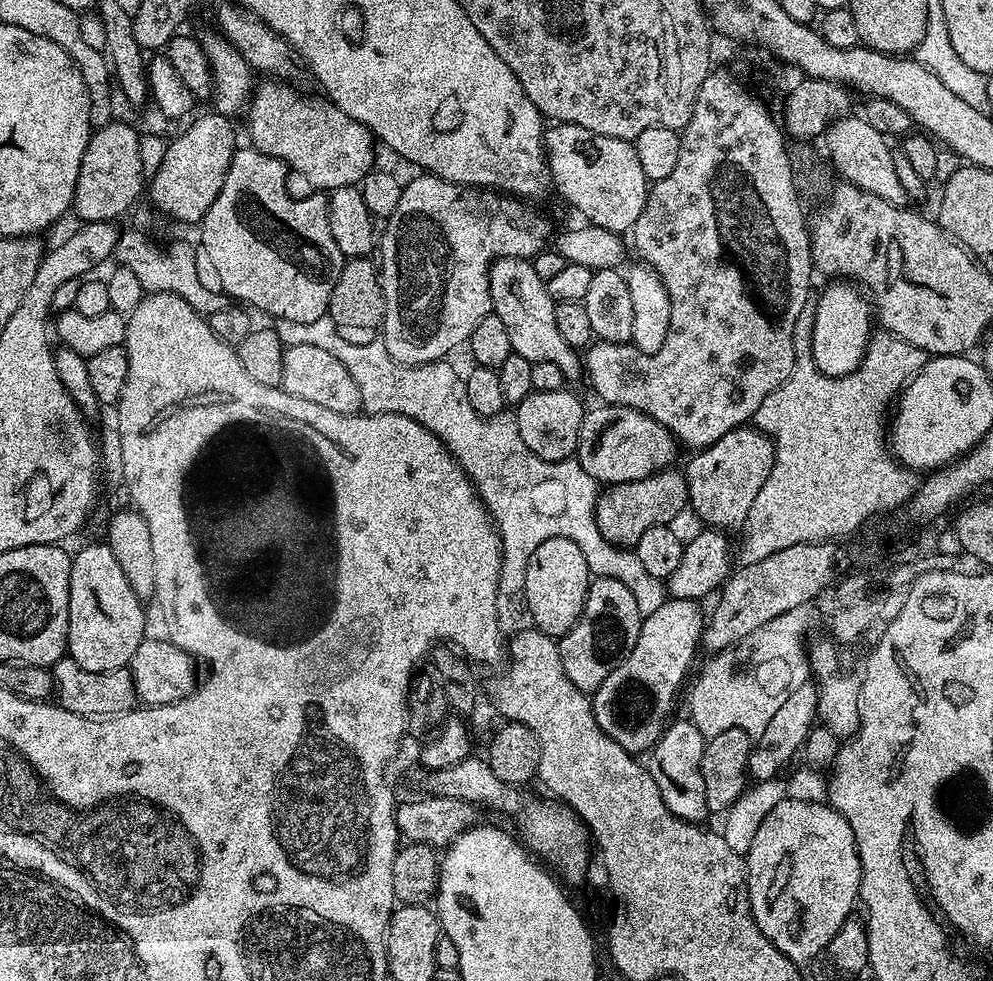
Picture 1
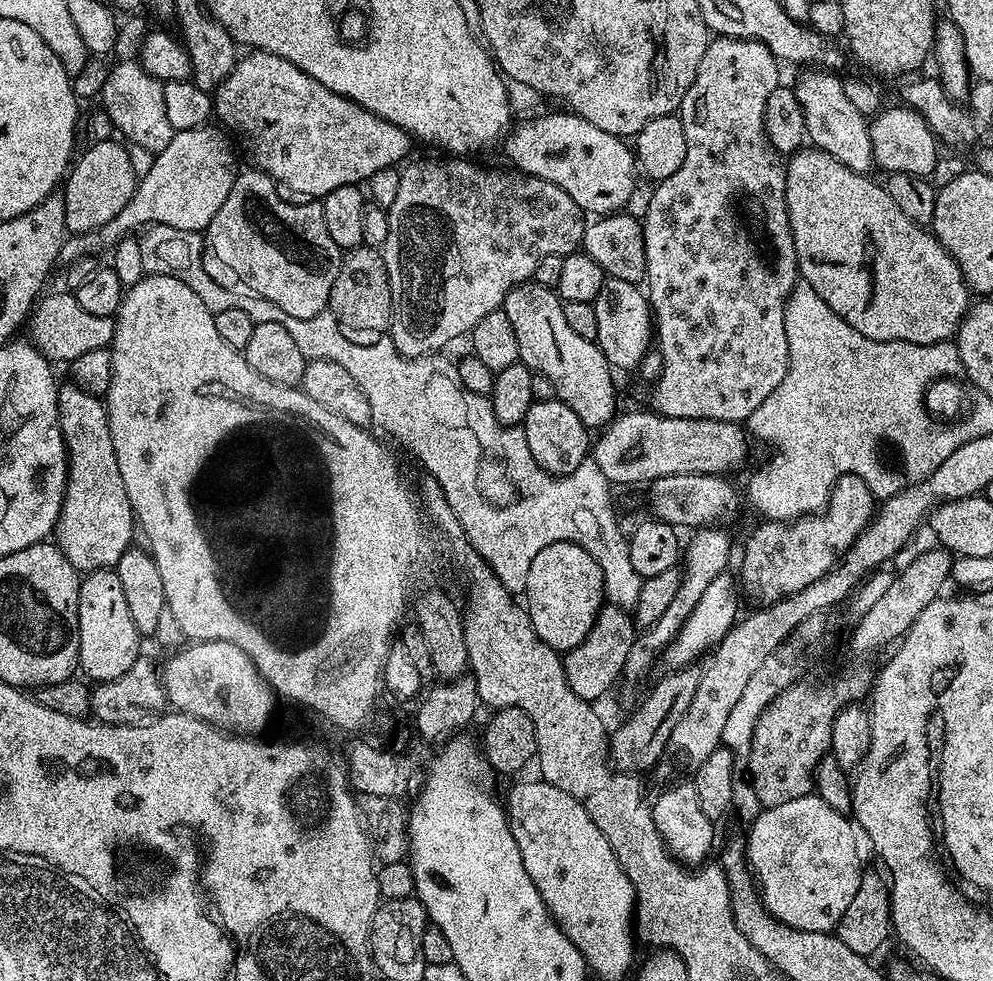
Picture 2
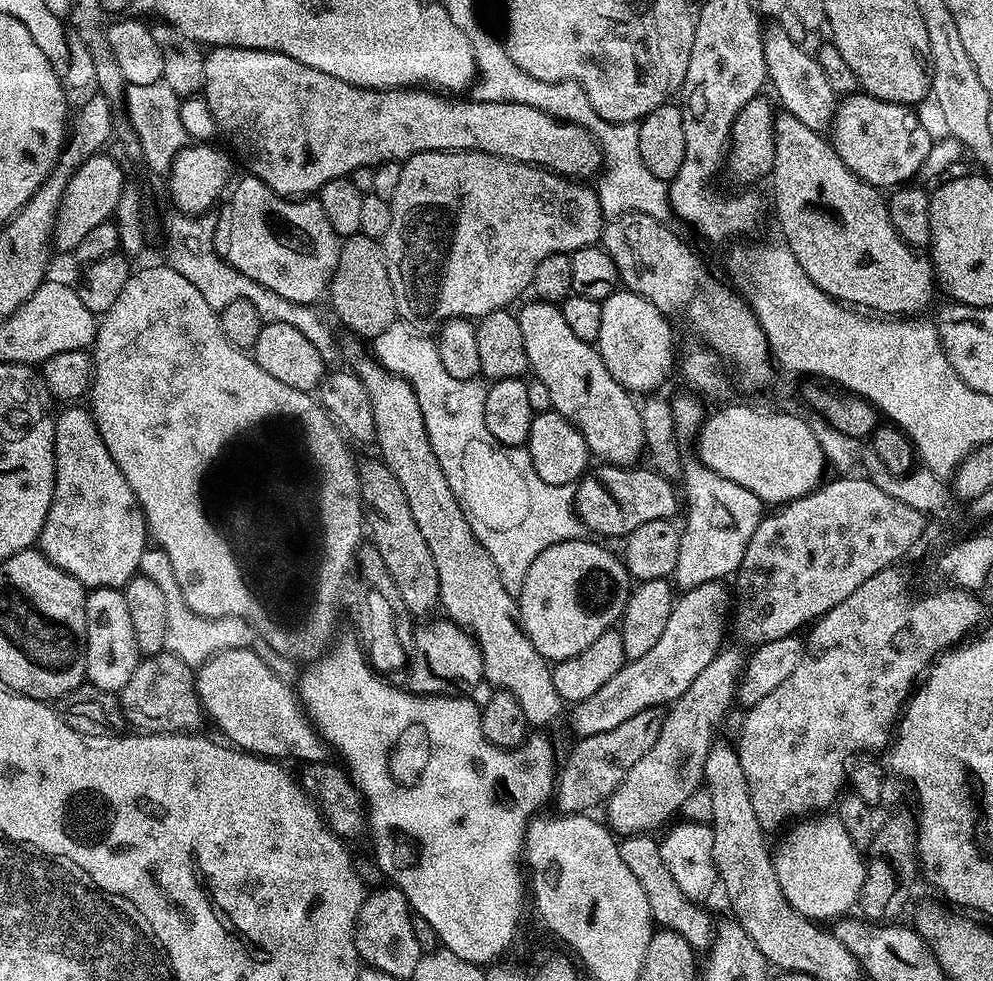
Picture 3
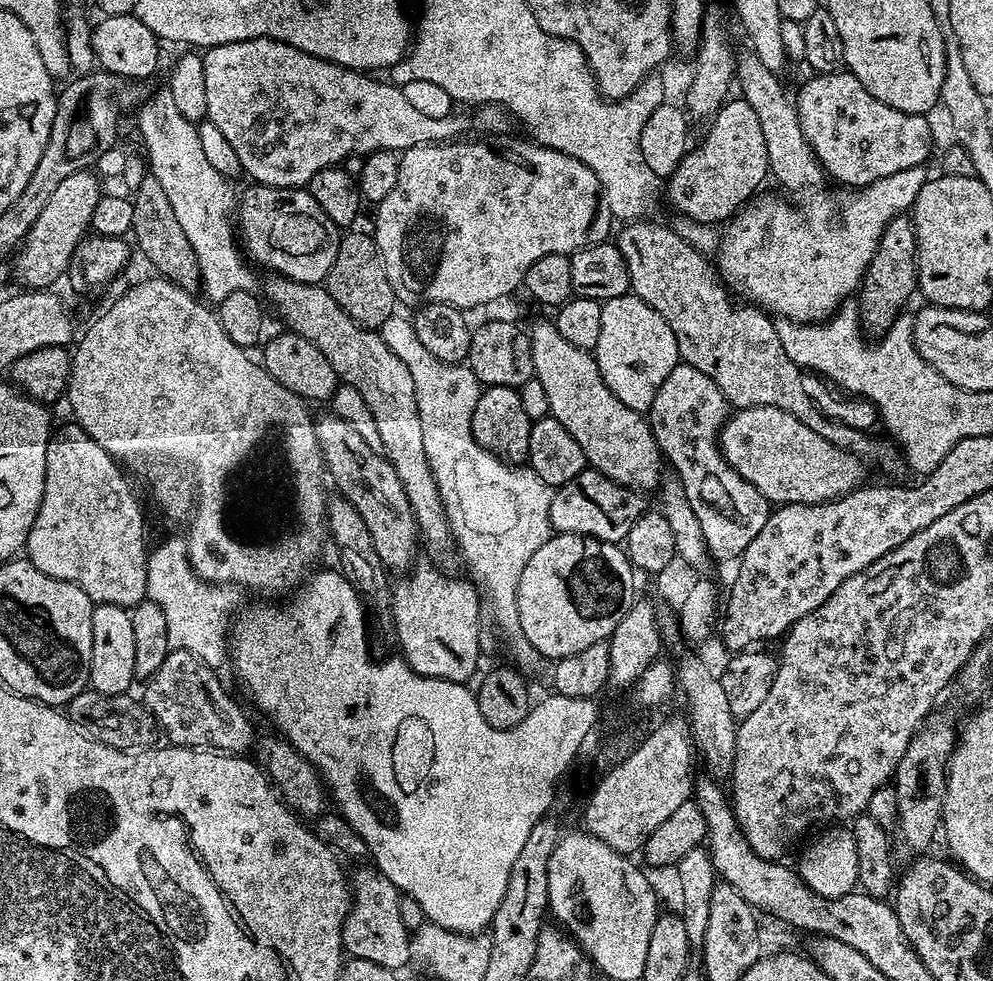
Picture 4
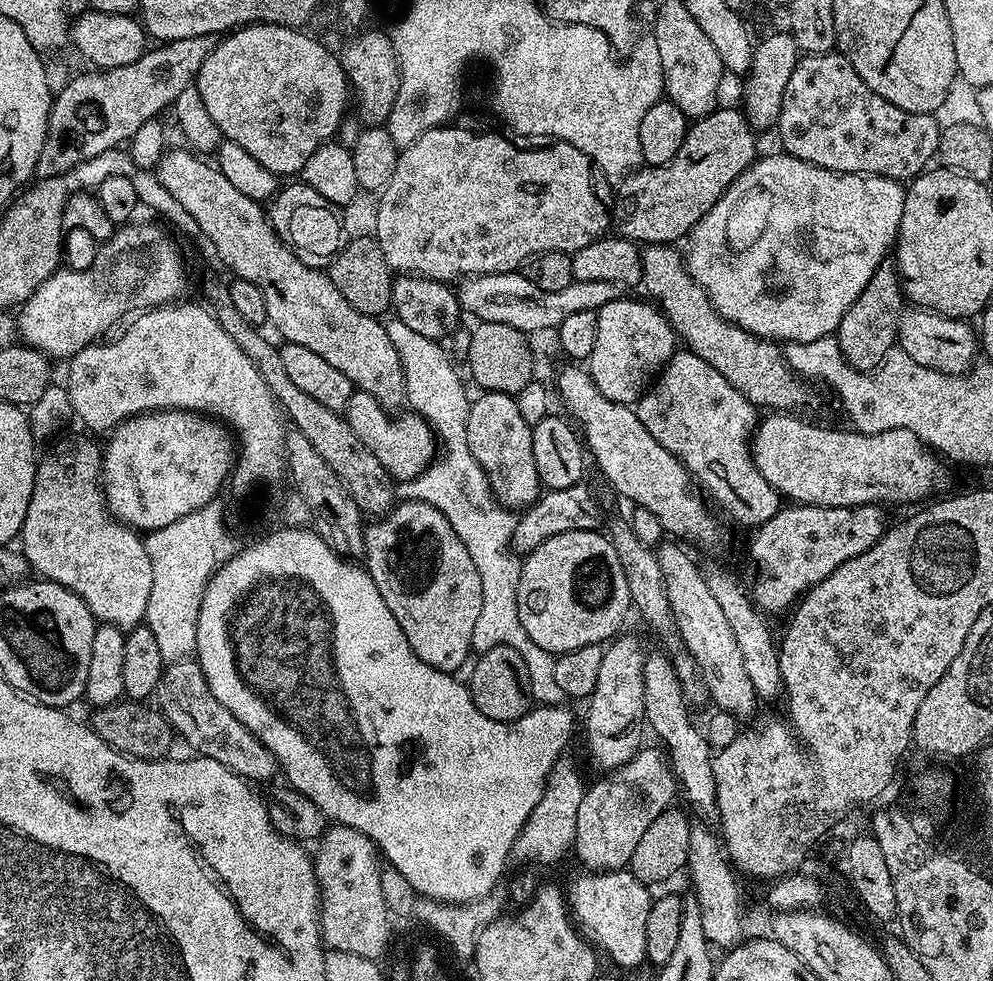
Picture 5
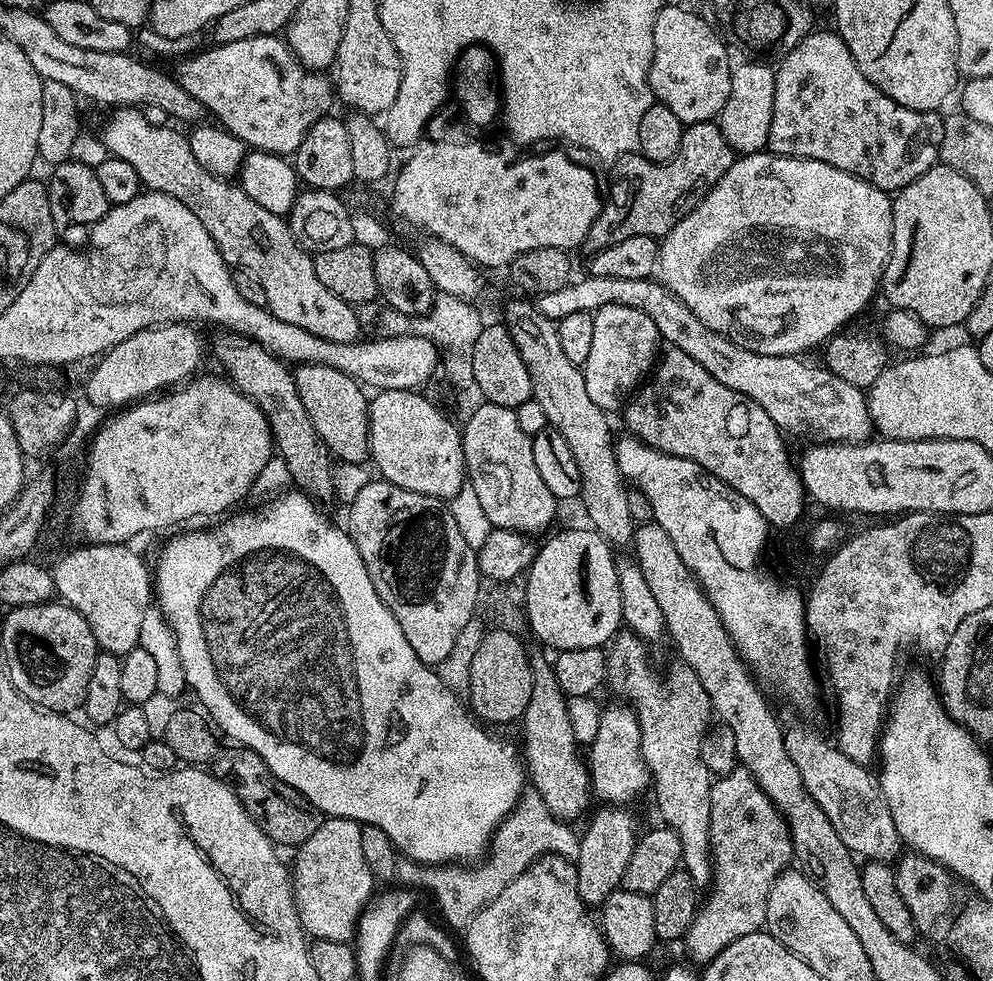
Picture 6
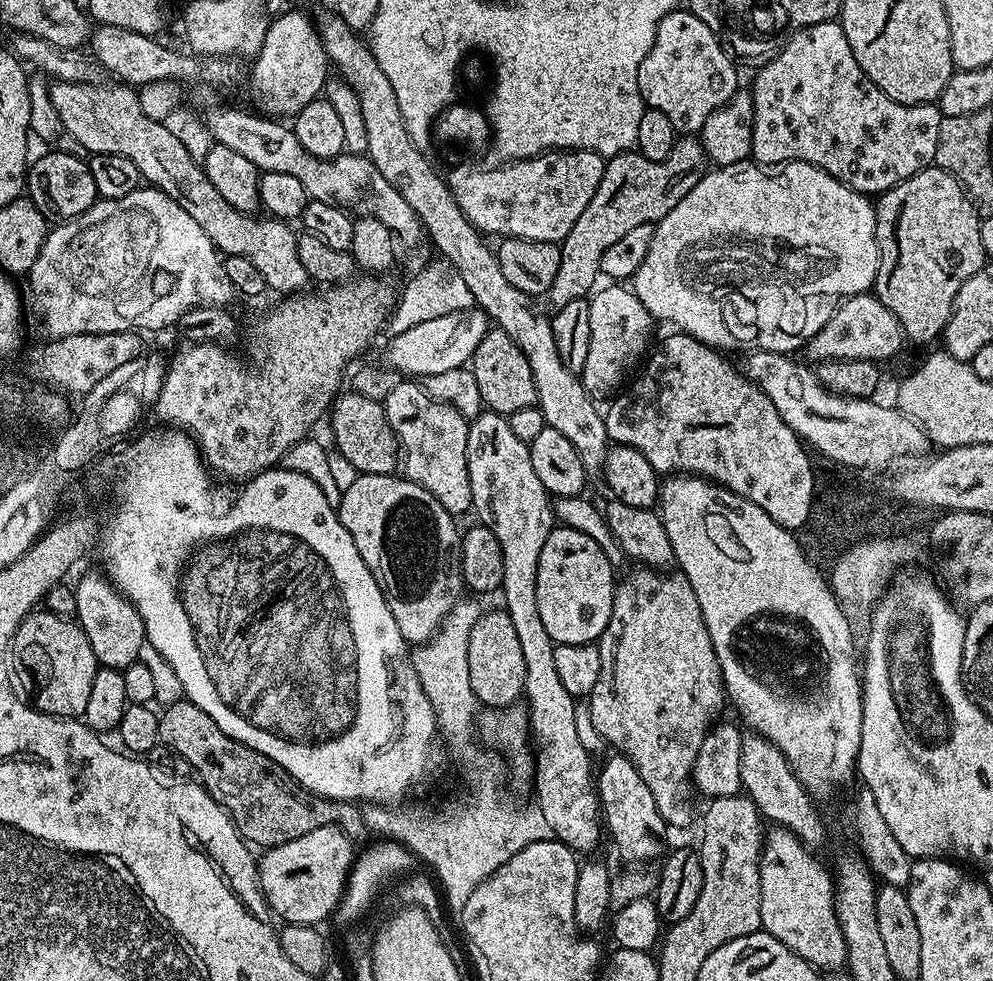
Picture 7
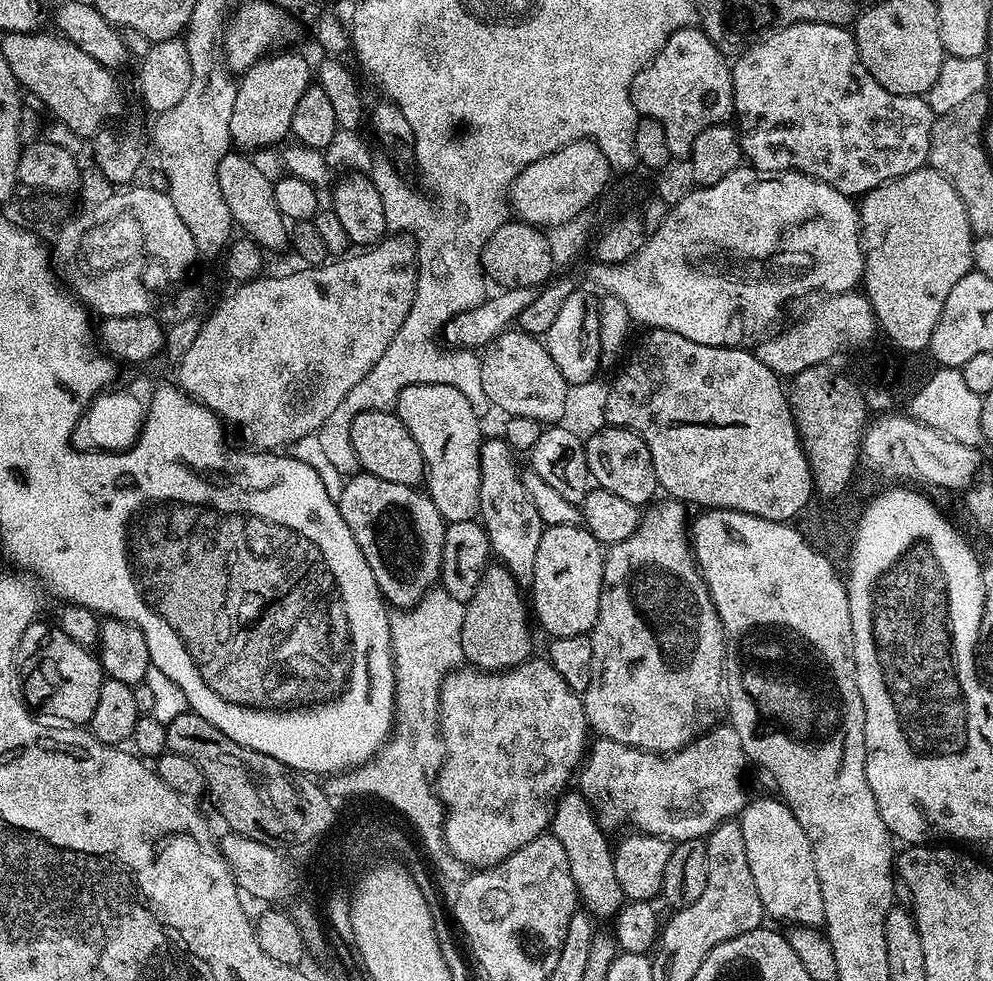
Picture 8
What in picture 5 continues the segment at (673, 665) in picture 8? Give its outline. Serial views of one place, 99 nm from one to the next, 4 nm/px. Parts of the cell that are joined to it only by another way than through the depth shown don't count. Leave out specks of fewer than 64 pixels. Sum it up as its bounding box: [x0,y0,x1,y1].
[686,826,744,950]

